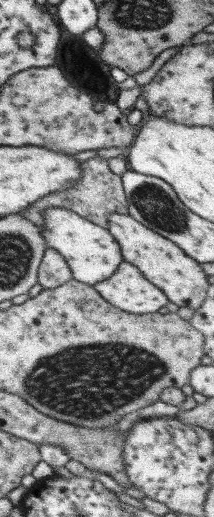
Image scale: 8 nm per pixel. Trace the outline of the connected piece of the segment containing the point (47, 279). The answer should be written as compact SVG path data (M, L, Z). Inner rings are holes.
M46 246L37 268L37 283L42 289L52 289L70 279L72 275L66 261L55 250Z

